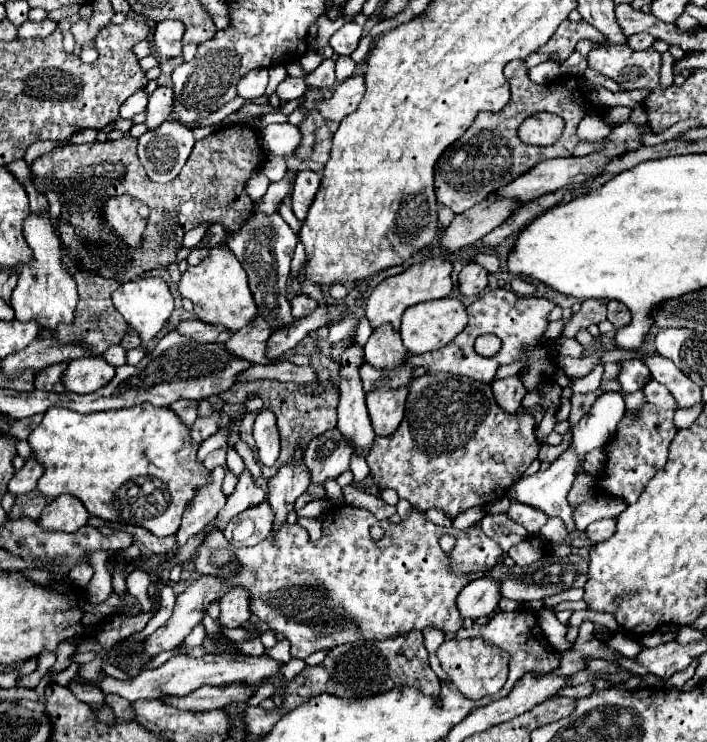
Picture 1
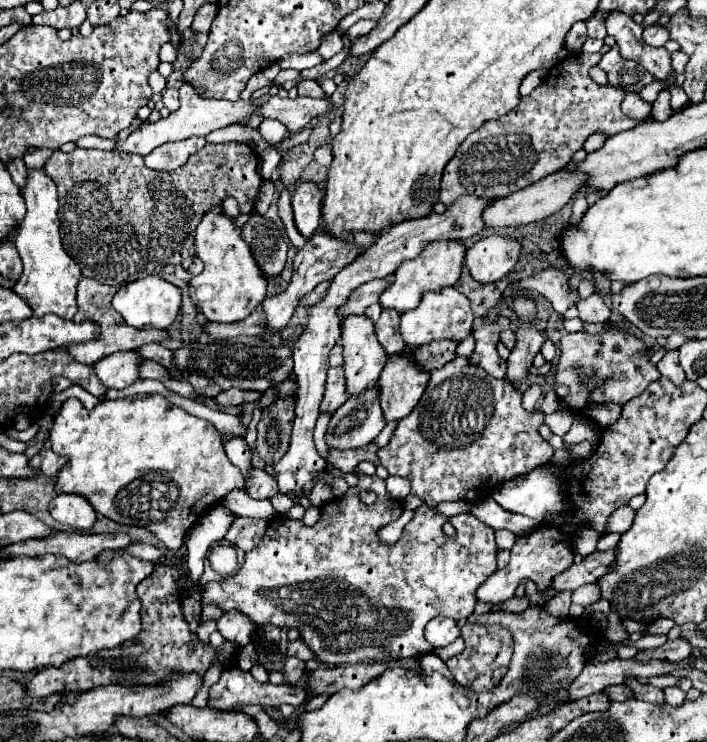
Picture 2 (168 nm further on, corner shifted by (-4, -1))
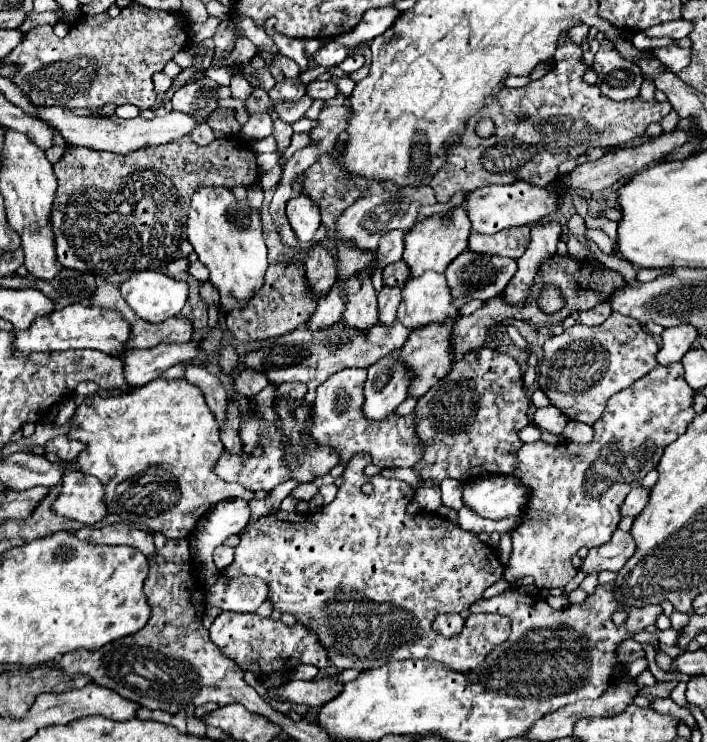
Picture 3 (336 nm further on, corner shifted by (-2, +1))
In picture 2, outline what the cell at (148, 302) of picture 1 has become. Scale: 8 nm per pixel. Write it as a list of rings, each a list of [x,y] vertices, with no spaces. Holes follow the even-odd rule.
[[[150,275],[124,285],[112,299],[114,309],[124,317],[124,321],[138,329],[168,329],[178,315],[180,303],[182,303],[180,289],[158,275]]]

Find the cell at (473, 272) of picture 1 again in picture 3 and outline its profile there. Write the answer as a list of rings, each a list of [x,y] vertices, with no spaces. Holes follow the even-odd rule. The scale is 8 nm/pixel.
[[[512,227],[512,229],[502,229],[494,235],[472,233],[468,241],[468,249],[478,255],[498,255],[498,257],[520,259],[528,243],[530,243],[530,229]]]

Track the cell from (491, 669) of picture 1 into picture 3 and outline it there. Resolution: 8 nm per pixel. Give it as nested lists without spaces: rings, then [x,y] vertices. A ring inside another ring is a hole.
[[[360,453],[356,457],[352,457],[344,469],[344,483],[338,487],[338,495],[332,503],[324,505],[320,511],[314,511],[314,513],[286,513],[286,511],[276,511],[272,515],[266,515],[266,517],[260,517],[248,531],[242,533],[242,541],[240,545],[236,547],[236,557],[234,557],[234,563],[230,567],[224,569],[224,575],[234,579],[234,577],[240,577],[240,575],[252,575],[252,577],[260,577],[268,583],[268,599],[272,603],[274,609],[278,609],[280,613],[290,613],[296,617],[298,623],[302,623],[304,627],[308,627],[312,633],[316,633],[316,637],[320,639],[322,647],[326,649],[328,653],[328,659],[342,671],[342,669],[374,669],[374,667],[382,667],[394,659],[434,659],[438,663],[444,663],[448,665],[450,669],[454,669],[456,673],[470,673],[474,671],[476,667],[480,667],[488,653],[502,645],[508,635],[510,635],[510,621],[508,617],[504,615],[470,615],[464,623],[464,629],[462,633],[456,637],[456,641],[448,639],[448,637],[440,637],[438,633],[434,633],[432,629],[426,629],[426,625],[432,625],[435,617],[439,613],[460,613],[464,609],[468,609],[474,601],[482,599],[482,593],[484,589],[488,589],[490,585],[494,585],[500,577],[502,577],[502,571],[504,571],[504,565],[500,563],[498,559],[498,553],[494,549],[490,549],[486,543],[482,543],[476,535],[460,529],[458,525],[450,523],[448,519],[444,517],[438,517],[436,513],[428,513],[428,511],[420,511],[418,515],[408,515],[406,513],[406,505],[412,501],[414,497],[414,489],[404,483],[404,481],[398,481],[398,479],[386,479],[382,475],[374,475],[374,477],[368,477],[364,473],[364,467],[370,463],[372,459],[366,455],[366,453]],[[370,481],[374,485],[374,493],[372,495],[364,495],[360,491],[362,483]]]

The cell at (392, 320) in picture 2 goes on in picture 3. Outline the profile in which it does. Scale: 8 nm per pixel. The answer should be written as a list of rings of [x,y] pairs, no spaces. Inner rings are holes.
[[[384,287],[378,293],[378,321],[382,325],[392,325],[396,321],[396,311],[398,311],[400,301],[402,301],[400,287],[396,287],[396,289]]]

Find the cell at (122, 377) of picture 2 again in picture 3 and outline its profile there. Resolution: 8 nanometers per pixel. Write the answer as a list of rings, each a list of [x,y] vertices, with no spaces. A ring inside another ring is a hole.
[[[188,341],[182,345],[156,345],[150,349],[126,349],[118,355],[124,363],[124,379],[132,387],[142,387],[154,379],[158,379],[168,367],[190,361],[200,353],[196,341]]]

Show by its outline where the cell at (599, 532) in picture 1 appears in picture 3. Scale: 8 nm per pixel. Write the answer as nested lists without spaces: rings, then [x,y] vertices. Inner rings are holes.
[[[642,487],[632,489],[632,493],[628,493],[628,497],[624,499],[624,505],[620,507],[620,515],[622,517],[638,517],[642,513],[646,501],[648,501],[648,489],[642,489]]]

